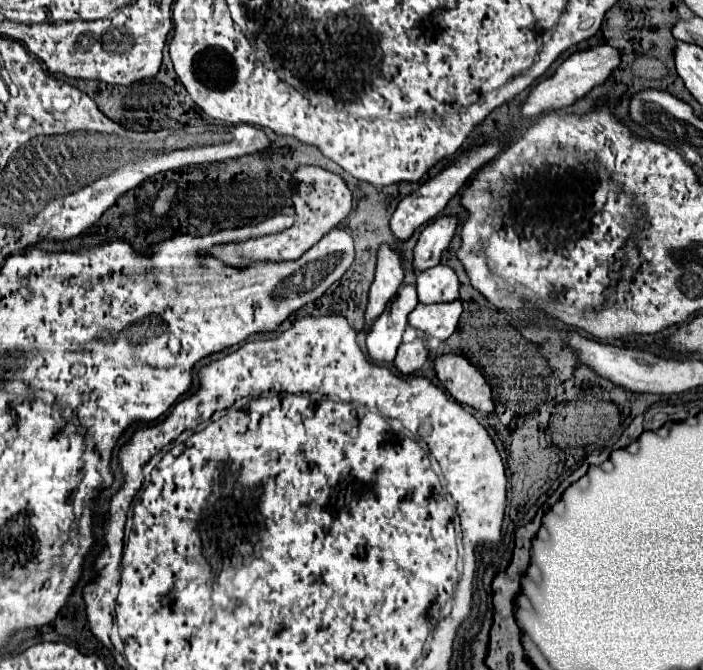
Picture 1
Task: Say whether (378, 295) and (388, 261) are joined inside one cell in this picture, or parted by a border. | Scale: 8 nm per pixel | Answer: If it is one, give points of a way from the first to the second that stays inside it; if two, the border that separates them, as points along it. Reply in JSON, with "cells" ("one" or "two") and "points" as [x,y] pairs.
{"cells":"one","points":[[379,283]]}

